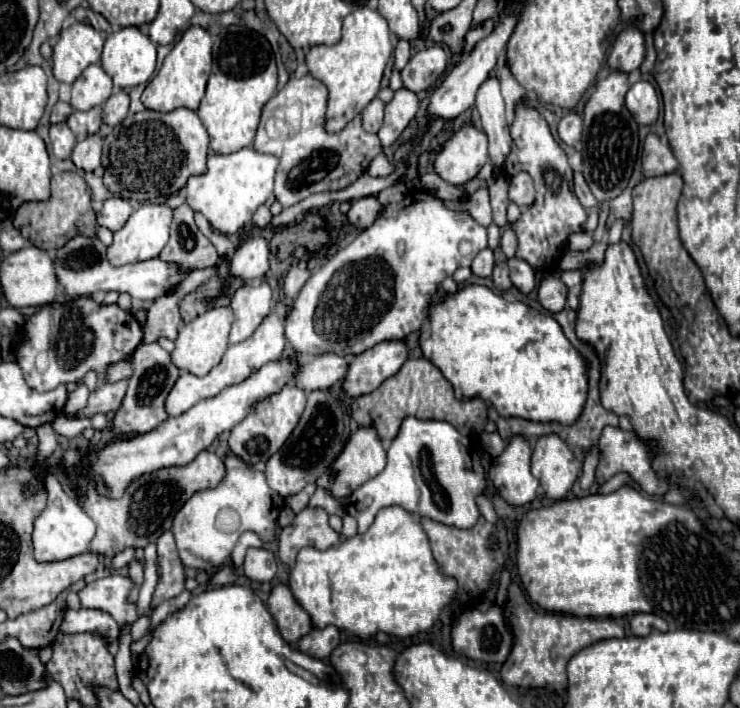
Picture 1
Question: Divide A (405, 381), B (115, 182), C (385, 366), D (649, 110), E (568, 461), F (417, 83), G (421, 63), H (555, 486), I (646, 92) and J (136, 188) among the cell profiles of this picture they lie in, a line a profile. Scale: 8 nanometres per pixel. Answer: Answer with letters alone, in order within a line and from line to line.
A
B J
C
D I
E H
F G

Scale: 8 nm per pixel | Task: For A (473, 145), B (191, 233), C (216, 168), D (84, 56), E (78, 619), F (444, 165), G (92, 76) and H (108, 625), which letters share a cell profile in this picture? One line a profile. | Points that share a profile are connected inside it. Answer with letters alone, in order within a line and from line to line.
A F
B
C
D
E H
G

